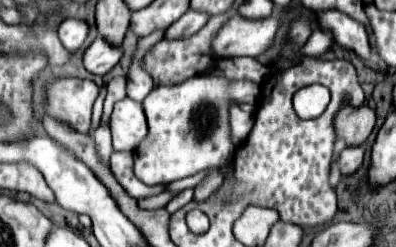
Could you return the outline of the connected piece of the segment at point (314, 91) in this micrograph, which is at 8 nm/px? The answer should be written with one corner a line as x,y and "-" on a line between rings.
310,85
294,95
294,109
302,119
314,119
324,113
330,103
330,91
322,85

